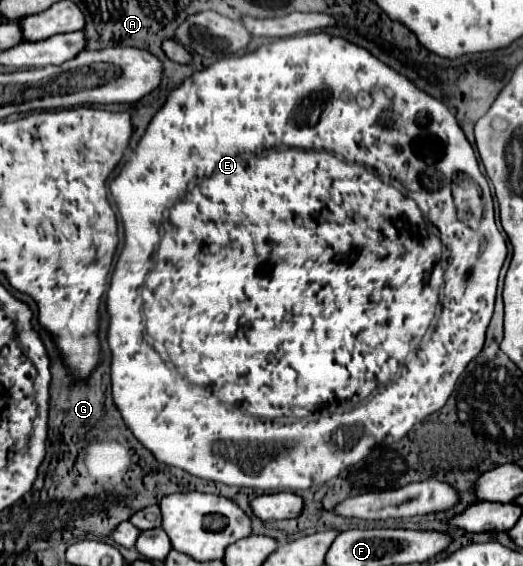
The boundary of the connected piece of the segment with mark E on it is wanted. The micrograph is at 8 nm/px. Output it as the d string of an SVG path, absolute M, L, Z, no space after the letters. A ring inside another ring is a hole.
M319 31L319 33L307 33L307 35L293 35L293 37L285 37L285 39L277 39L277 41L273 41L273 43L267 43L267 45L263 45L263 47L259 47L259 49L257 49L257 51L253 51L253 53L247 53L247 55L241 55L241 57L225 57L225 59L221 59L221 61L217 61L217 63L215 63L215 65L211 65L211 67L209 67L209 69L205 69L205 71L199 71L199 73L195 73L195 75L193 75L193 77L189 77L189 79L185 79L185 81L183 81L183 85L181 85L181 87L177 87L177 89L173 89L173 91L171 91L171 93L169 93L169 97L167 97L167 103L165 103L165 105L163 105L163 107L161 107L161 109L159 109L159 113L157 113L157 115L155 115L155 117L153 117L153 119L151 119L151 123L149 123L149 127L147 127L147 133L145 133L145 135L143 135L143 137L141 137L141 141L139 141L139 143L137 143L137 147L135 147L135 149L133 149L133 153L131 153L131 157L129 157L129 161L127 161L127 163L125 163L125 167L123 167L123 171L121 171L121 173L119 173L119 177L117 177L117 179L115 179L115 181L113 181L113 183L111 183L111 193L113 193L113 197L115 197L115 201L117 201L117 207L119 207L119 213L123 213L123 225L125 225L125 249L123 249L123 253L121 253L121 257L119 257L119 261L117 261L117 267L115 267L115 273L113 273L113 277L111 277L111 287L109 287L109 291L107 291L107 311L109 311L109 315L111 315L111 321L109 321L109 333L107 333L107 337L109 337L109 347L111 347L111 351L113 351L113 363L111 363L111 379L113 379L113 401L115 401L115 405L117 405L117 407L119 407L119 411L121 411L121 417L123 417L123 421L125 421L125 425L127 425L127 427L129 427L129 429L131 429L131 431L133 431L133 435L135 435L135 437L137 437L137 439L139 439L139 441L141 441L141 443L143 443L143 445L145 445L145 447L147 447L147 449L149 449L149 451L151 451L151 453L153 453L153 455L155 455L155 457L157 457L157 461L161 461L161 463L167 463L167 465L173 465L173 467L179 467L179 469L185 469L185 471L187 471L187 473L191 473L191 475L195 475L195 477L203 477L203 479L211 479L211 481L221 481L221 483L225 483L225 485L237 485L237 487L257 487L257 489L273 489L273 491L299 491L299 489L309 489L309 487L311 487L311 485L321 485L321 483L327 483L327 481L329 481L329 479L331 479L331 477L337 477L337 475L339 475L339 473L341 473L341 471L343 471L343 469L345 469L345 467L349 467L349 465L353 465L353 463L357 463L357 461L361 461L361 459L363 459L363 457L367 457L367 455L369 455L369 451L371 451L371 449L373 449L373 447L375 447L375 445L377 445L377 443L395 443L395 441L399 441L399 439L403 439L403 437L405 437L405 435L407 435L407 433L409 433L409 431L411 431L411 429L413 429L413 425L415 425L415 423L419 423L419 421L421 421L421 419L425 419L425 417L427 417L427 415L431 415L431 413L435 413L435 411L437 411L437 409L441 409L441 407L443 407L443 405L445 405L445 401L447 401L447 399L449 399L449 395L451 395L451 391L453 391L453 389L455 389L455 383L457 383L457 379L459 379L459 375L461 375L461 373L463 373L463 371L465 371L465 367L467 367L467 363L469 363L469 361L471 361L471 359L473 359L473 357L477 357L477 355L479 355L479 351L481 351L481 349L483 349L483 341L485 341L485 329L487 329L487 325L489 325L489 321L491 321L491 315L493 315L493 303L495 303L495 291L497 291L497 277L499 277L499 271L501 271L501 265L503 265L503 261L505 261L505 257L507 257L507 243L505 243L505 239L503 239L503 235L501 235L501 233L499 233L499 229L497 229L497 225L495 225L495 217L493 217L493 199L491 199L491 193L489 193L489 185L487 185L487 179L485 179L485 177L483 177L483 175L481 175L481 171L479 171L479 165L477 165L477 159L475 159L475 153L473 153L473 149L471 149L471 145L469 145L469 141L467 141L467 137L465 137L465 135L463 135L463 131L461 131L461 127L459 127L459 125L457 125L457 119L455 119L455 115L453 115L453 113L451 113L451 111L449 111L449 109L447 109L447 107L445 107L445 105L443 105L443 103L441 103L441 101L437 101L437 99L433 99L433 97L431 97L431 95L427 95L427 93L423 93L423 91L421 91L421 89L417 89L417 87L415 87L415 85L413 85L413 83L411 83L411 81L409 81L409 79L405 79L405 77L403 77L403 75L399 75L399 73L397 73L397 71L393 71L393 69L391 69L391 67L387 67L387 65L385 65L385 63L381 63L381 61L379 61L379 59L375 59L375 57L373 57L373 55L371 55L371 53L369 53L369 51L367 51L367 49L363 49L363 47L359 47L359 45L353 45L353 43L349 43L349 41L345 41L345 39L343 39L343 37L331 37L331 35L327 35L327 33L321 33L321 31ZM363 89L369 89L369 93L371 93L371 97L373 97L373 105L371 105L371 107L369 107L369 109L361 109L361 107L359 107L359 105L357 105L357 101L355 101L355 95L357 95L357 93L359 93L359 91L363 91ZM391 181L397 181L397 185L401 185L401 189L405 189L405 193L413 193L413 189L425 189L425 193L429 193L429 217L433 217L433 225L437 225L437 233L441 233L441 245L445 245L445 257L441 257L441 251L431 251L431 235L429 235L429 231L427 231L427 227L425 227L425 223L423 223L423 219L421 219L421 213L419 213L419 207L417 207L417 205L415 205L415 201L413 201L413 199L409 199L409 197L405 197L405 195L403 195L403 193L401 193L401 191L399 191L399 189L397 189L397 187L395 187L395 185L393 185L393 183L391 183ZM213 247L217 247L217 251L215 251L215 253L213 253L213 251L211 251L211 249L213 249ZM439 259L443 259L443 261L445 261L445 285L443 285L443 267L441 267L441 265L439 265L439 263L437 263L437 261L439 261ZM441 285L443 285L443 301L441 301L441 313L439 313L439 323L437 323L437 327L435 327L435 331L433 331L433 337L431 337L431 339L429 339L429 341L427 341L427 343L423 343L423 345L421 345L421 341L423 341L423 335L425 335L425 333L427 333L427 329L429 329L429 325L431 325L431 321L433 321L433 317L435 317L435 309L437 309L437 305L439 305L439 291L441 291ZM409 353L415 353L415 355L413 355L413 357L411 357L411 359L409 359L409 361L407 361L407 355L409 355ZM321 413L325 413L325 415L327 415L327 417L331 417L331 423L319 423L319 421L317 421L317 419L319 419L319 415L321 415ZM279 417L283 417L283 419L295 419L295 421L297 421L297 423L281 423L281 421L277 421L277 419L279 419Z

